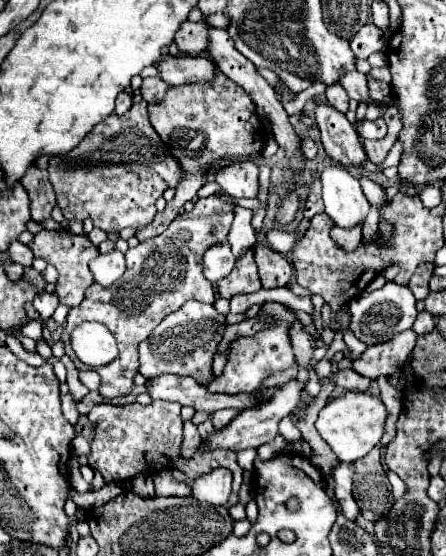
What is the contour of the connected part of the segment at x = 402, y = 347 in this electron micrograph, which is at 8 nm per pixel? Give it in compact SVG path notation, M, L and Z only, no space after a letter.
M410 329L406 335L398 335L398 339L392 339L390 343L380 343L378 347L368 347L354 363L352 369L368 379L378 379L382 375L398 373L408 355L412 353L416 343L416 333Z

